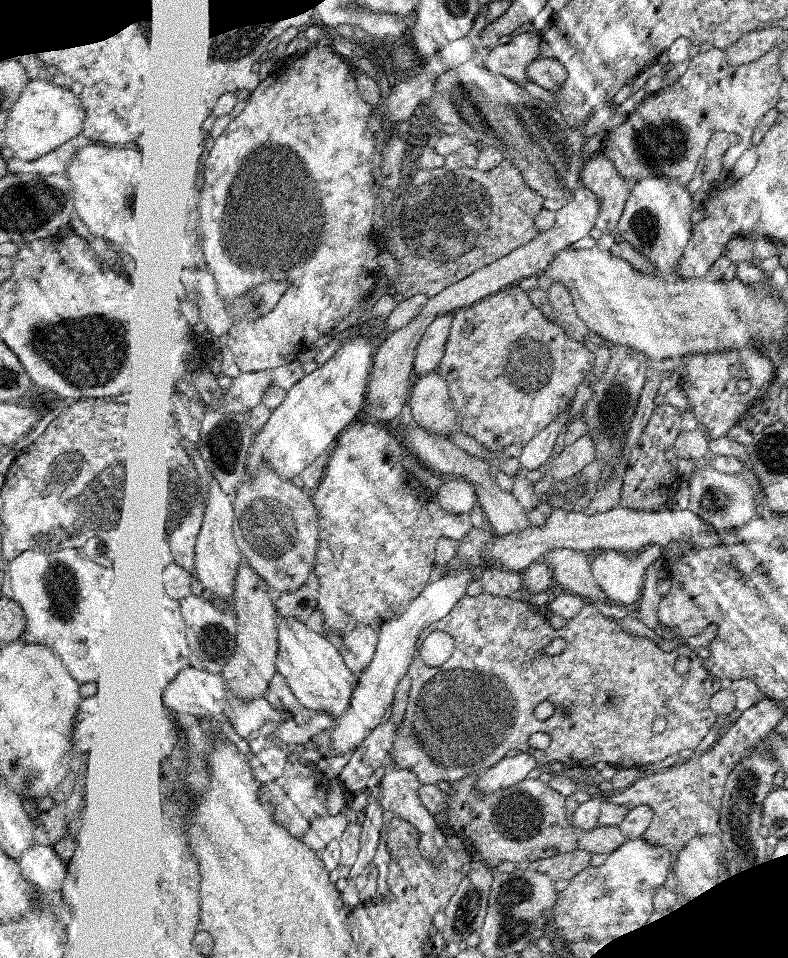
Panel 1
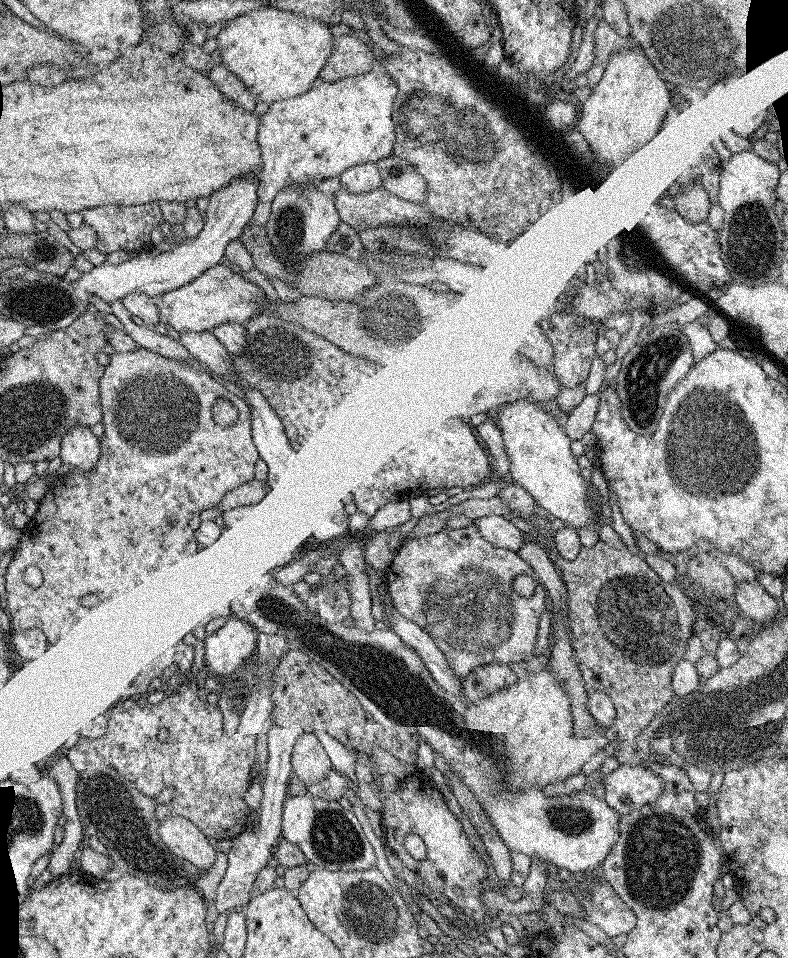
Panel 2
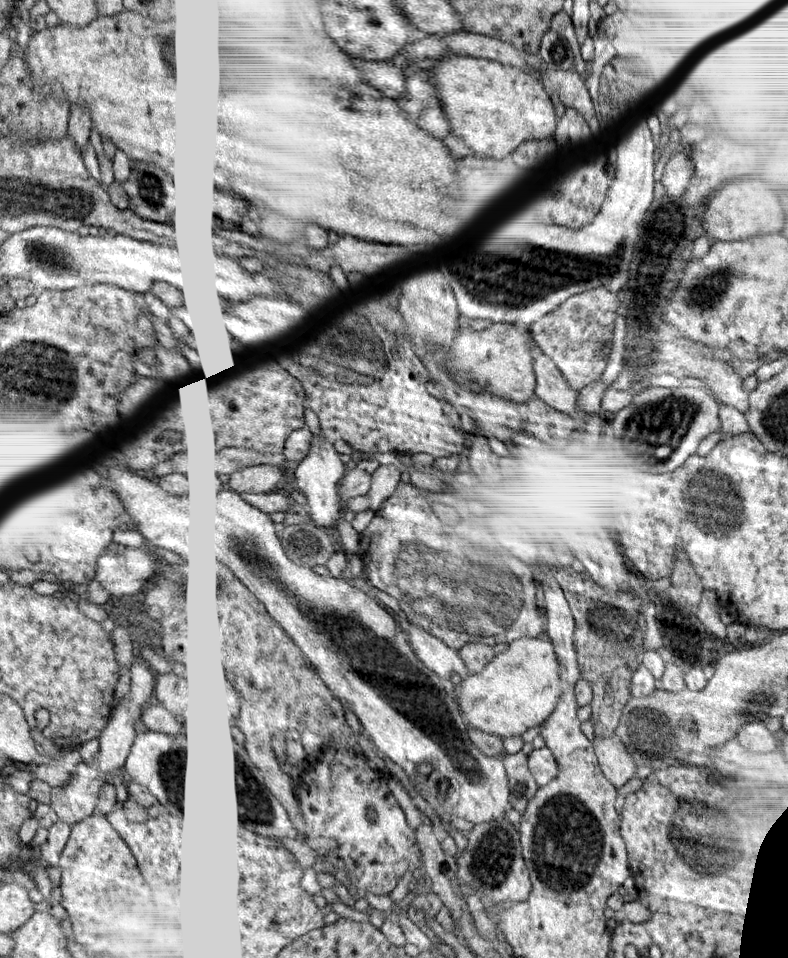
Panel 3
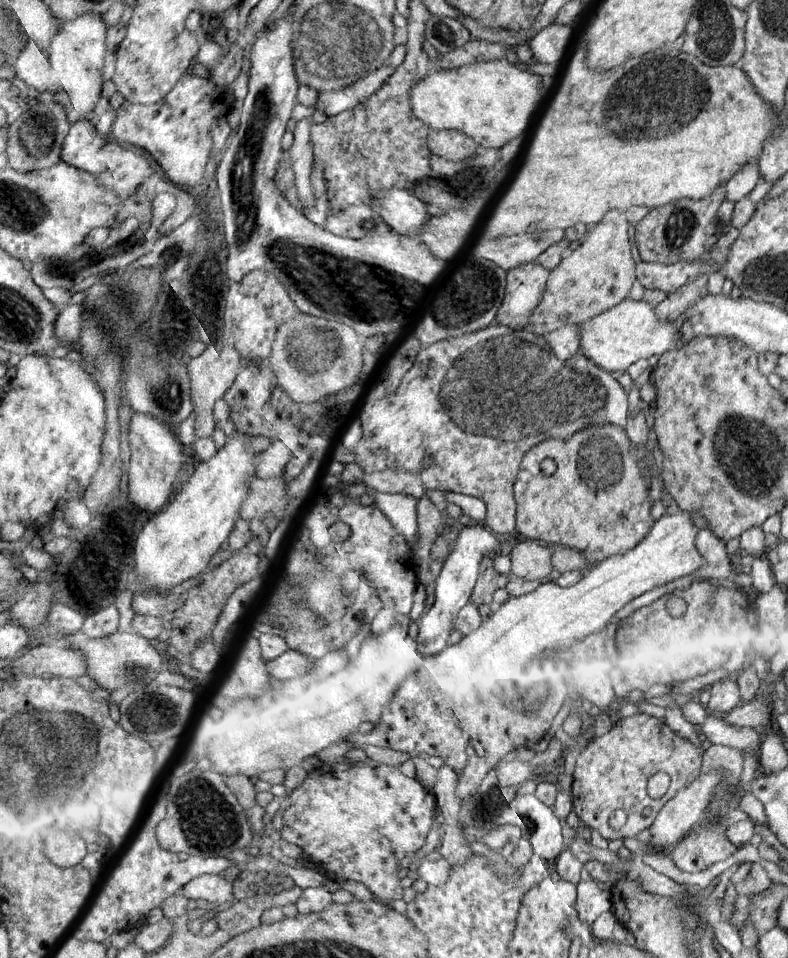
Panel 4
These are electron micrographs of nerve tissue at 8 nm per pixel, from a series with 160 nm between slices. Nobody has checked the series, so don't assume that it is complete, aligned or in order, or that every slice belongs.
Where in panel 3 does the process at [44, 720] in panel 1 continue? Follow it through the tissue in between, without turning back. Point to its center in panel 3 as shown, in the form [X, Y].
[501, 110]

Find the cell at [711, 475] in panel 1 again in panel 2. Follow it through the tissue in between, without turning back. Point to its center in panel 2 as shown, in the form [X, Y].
[310, 760]

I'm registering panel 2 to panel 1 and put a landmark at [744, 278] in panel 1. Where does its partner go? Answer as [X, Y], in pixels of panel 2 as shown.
[500, 897]

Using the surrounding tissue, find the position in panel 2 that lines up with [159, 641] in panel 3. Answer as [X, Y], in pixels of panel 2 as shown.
[252, 708]

